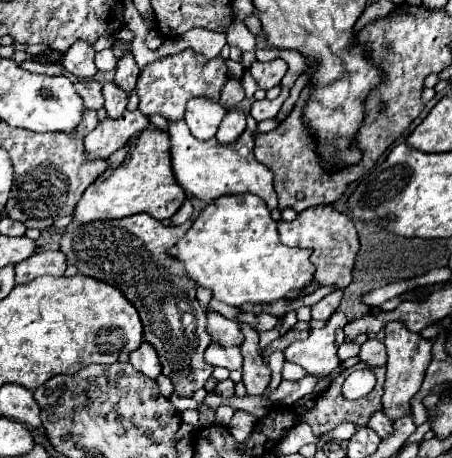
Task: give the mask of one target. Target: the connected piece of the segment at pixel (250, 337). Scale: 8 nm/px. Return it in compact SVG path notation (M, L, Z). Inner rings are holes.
M240 323L240 331L244 335L244 343L240 343L240 351L244 357L244 377L246 395L262 395L270 383L270 367L264 363L258 351L258 333L252 325Z

